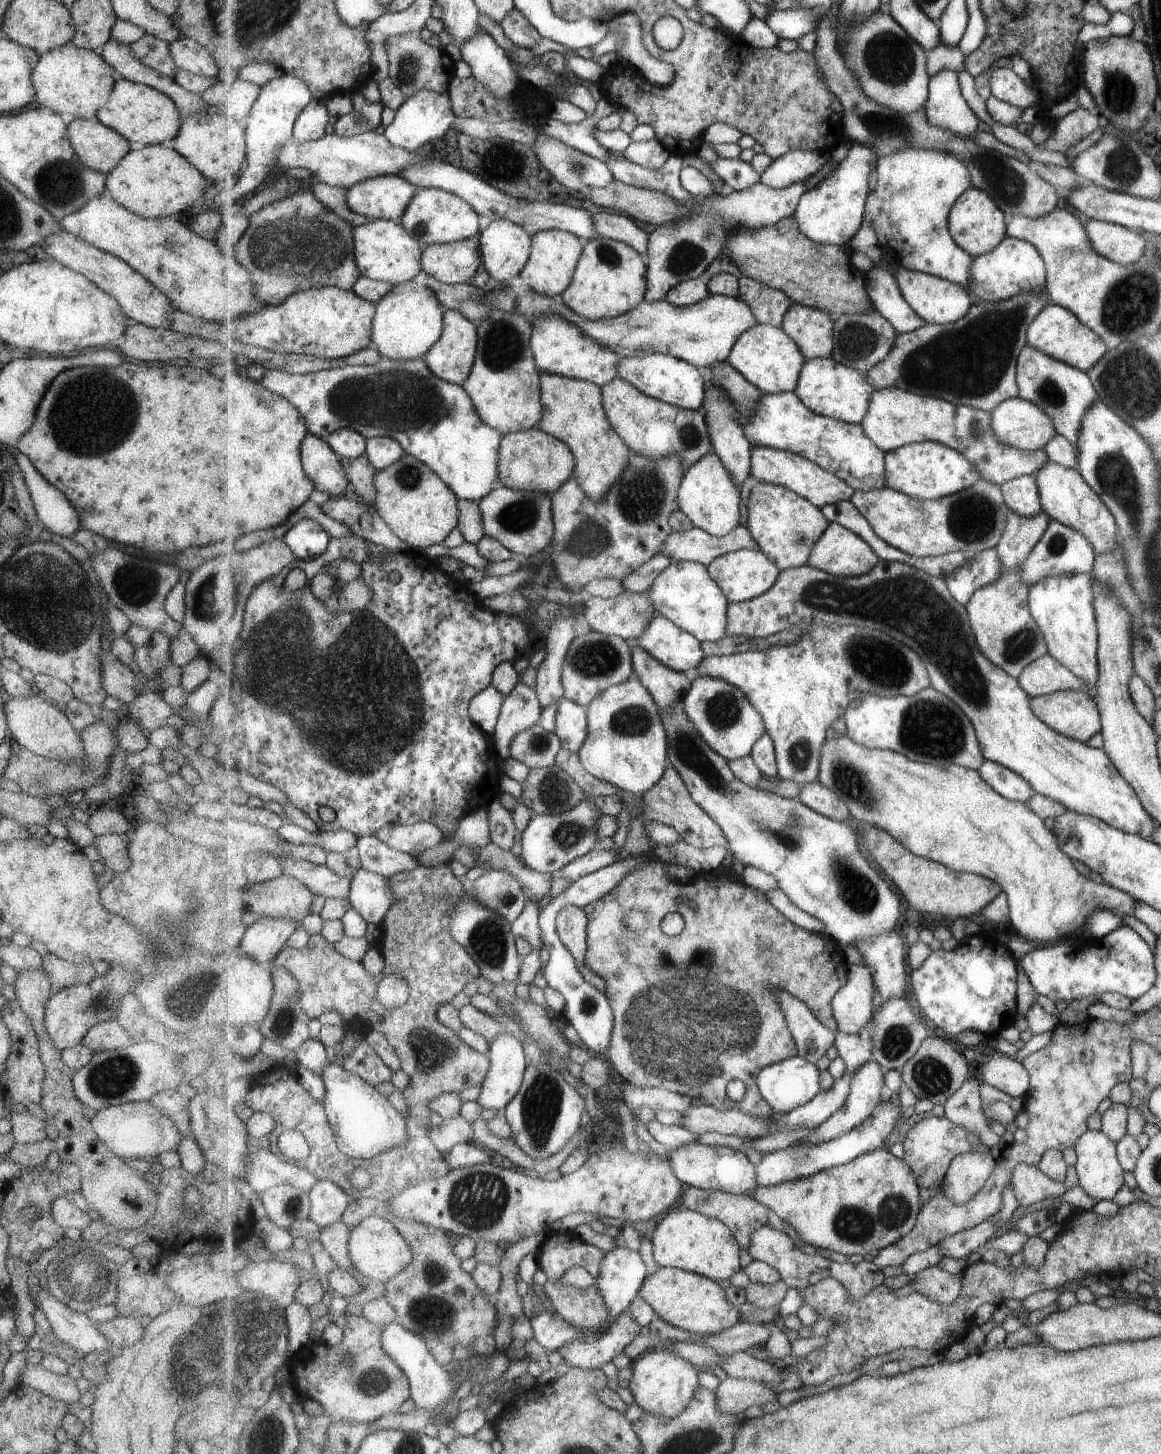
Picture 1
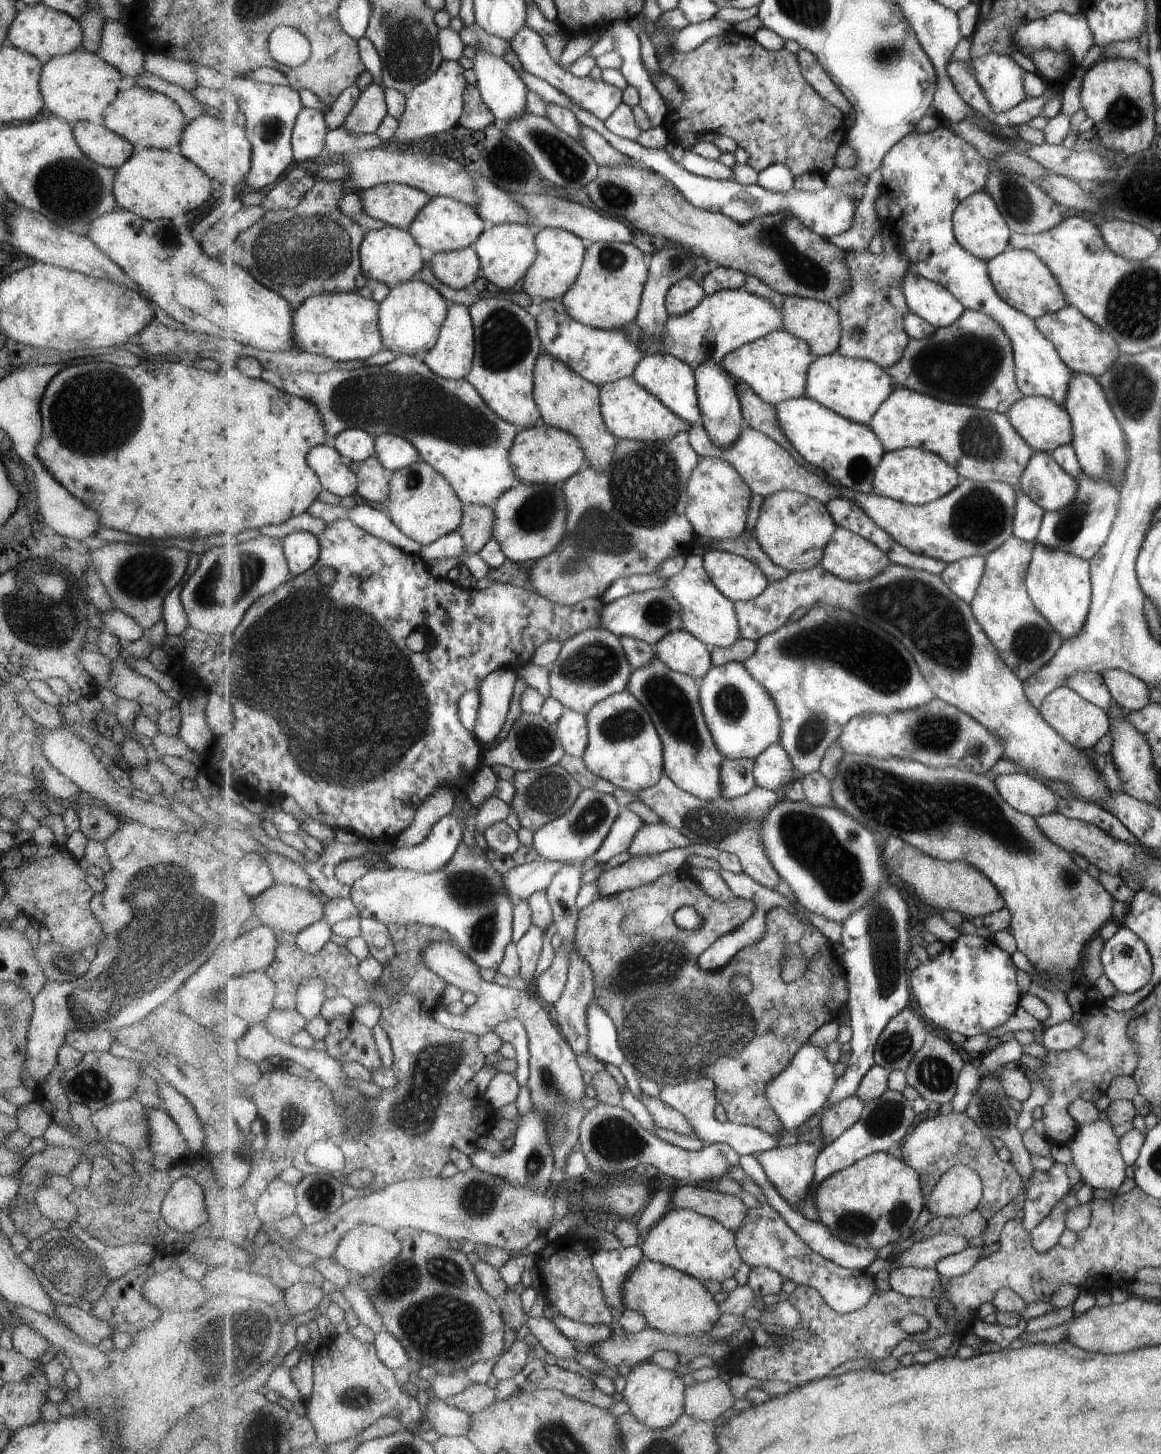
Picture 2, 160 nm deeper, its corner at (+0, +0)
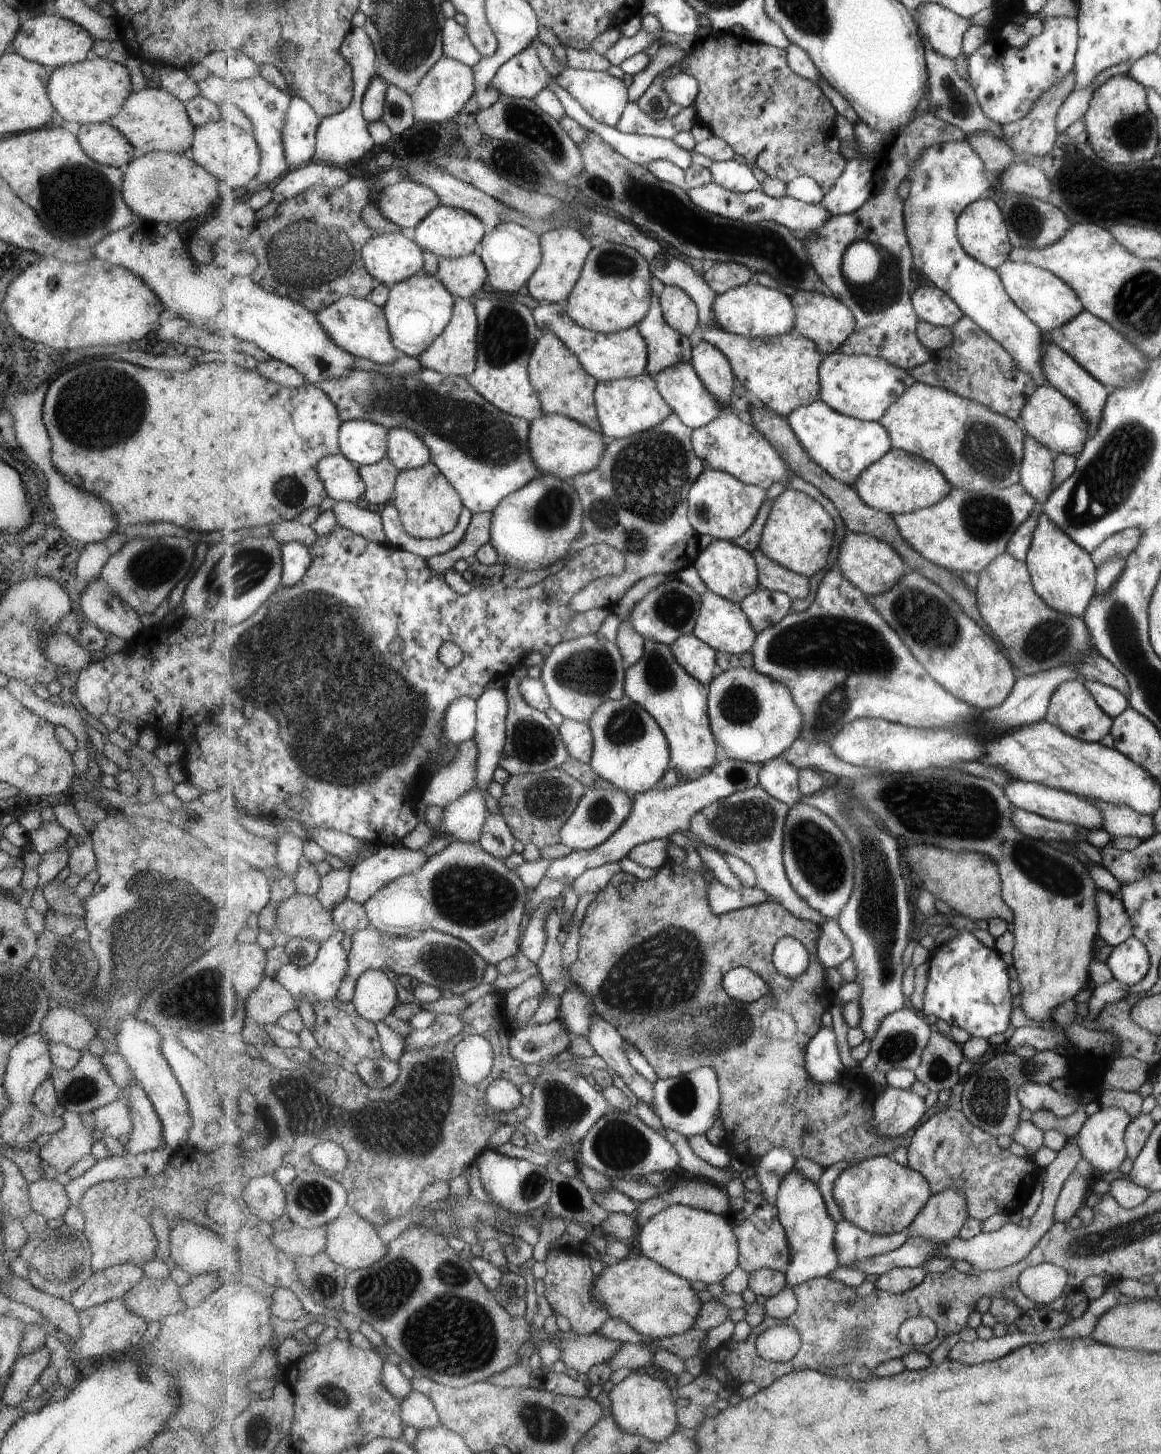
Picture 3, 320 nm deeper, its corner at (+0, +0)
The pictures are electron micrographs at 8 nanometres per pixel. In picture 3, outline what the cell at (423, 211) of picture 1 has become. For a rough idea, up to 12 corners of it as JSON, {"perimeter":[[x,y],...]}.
{"perimeter":[[441,204],[414,231],[425,251],[478,252],[489,228]]}

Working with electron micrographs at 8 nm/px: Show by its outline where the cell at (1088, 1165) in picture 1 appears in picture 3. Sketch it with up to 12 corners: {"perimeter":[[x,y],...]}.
{"perimeter":[[1100,1107],[1076,1143],[1094,1176],[1121,1176],[1126,1110]]}

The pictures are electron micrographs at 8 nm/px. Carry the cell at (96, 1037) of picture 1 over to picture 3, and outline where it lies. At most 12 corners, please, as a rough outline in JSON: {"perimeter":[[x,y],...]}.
{"perimeter":[[55,1004],[43,1017],[47,1043],[81,1052],[96,1036],[83,1015]]}

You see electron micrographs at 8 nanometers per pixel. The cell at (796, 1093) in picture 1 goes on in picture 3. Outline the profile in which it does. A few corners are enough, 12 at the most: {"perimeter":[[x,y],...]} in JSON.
{"perimeter":[[821,1027],[806,1050],[806,1069],[821,1083],[843,1078],[834,1027]]}

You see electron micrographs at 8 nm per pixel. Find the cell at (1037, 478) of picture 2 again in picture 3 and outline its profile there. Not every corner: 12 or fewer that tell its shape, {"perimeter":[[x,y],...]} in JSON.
{"perimeter":[[1027,436],[1019,483],[1037,502],[1053,492],[1053,452]]}

